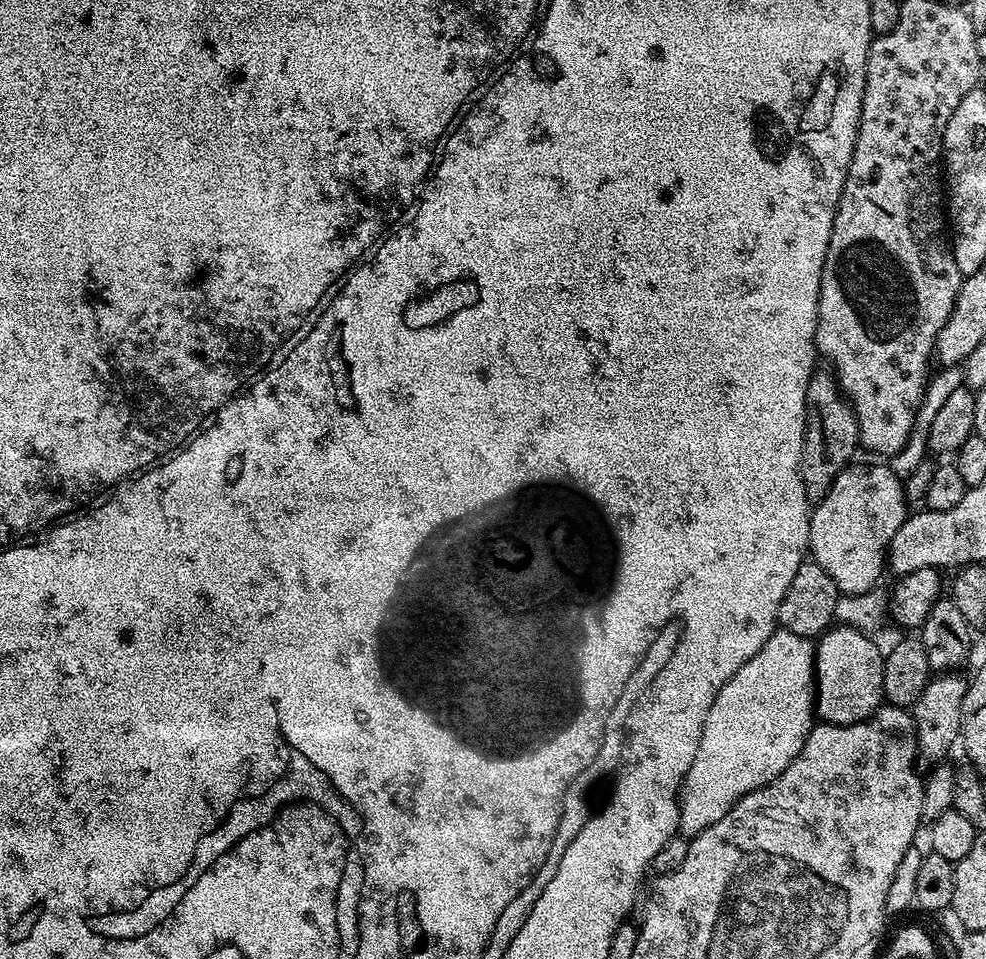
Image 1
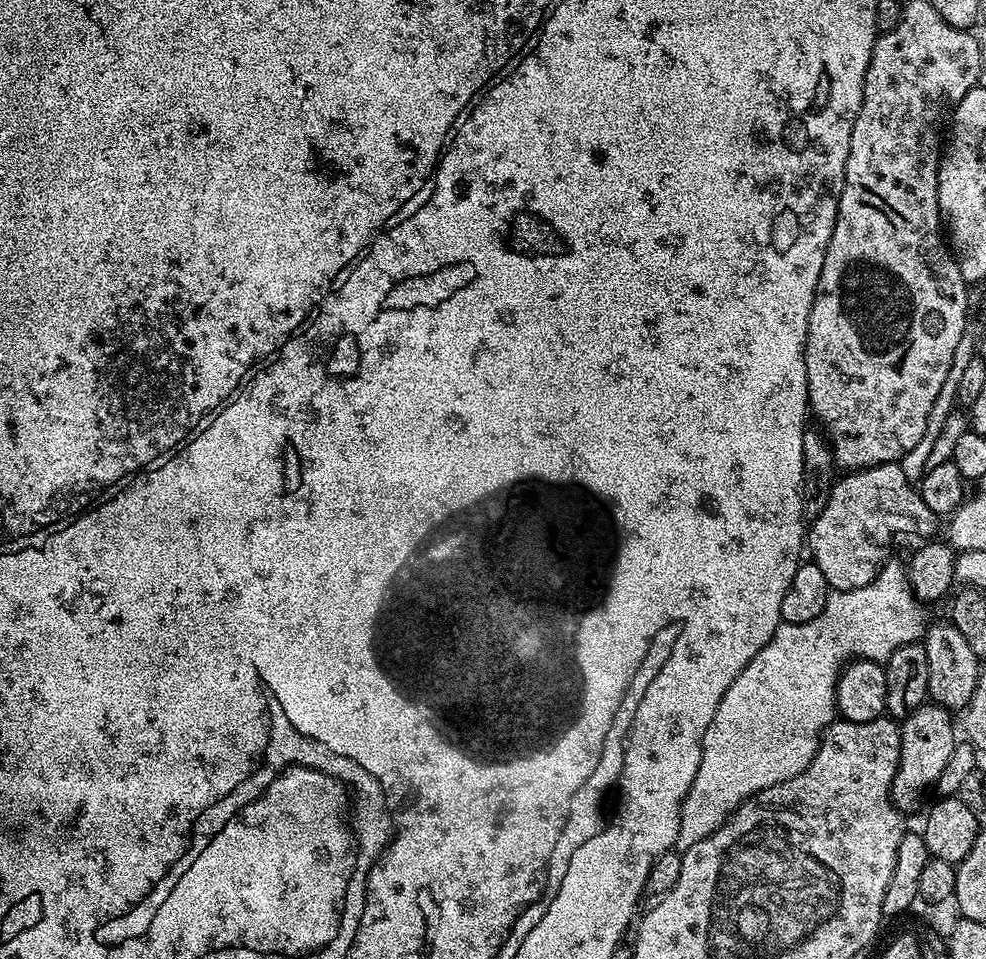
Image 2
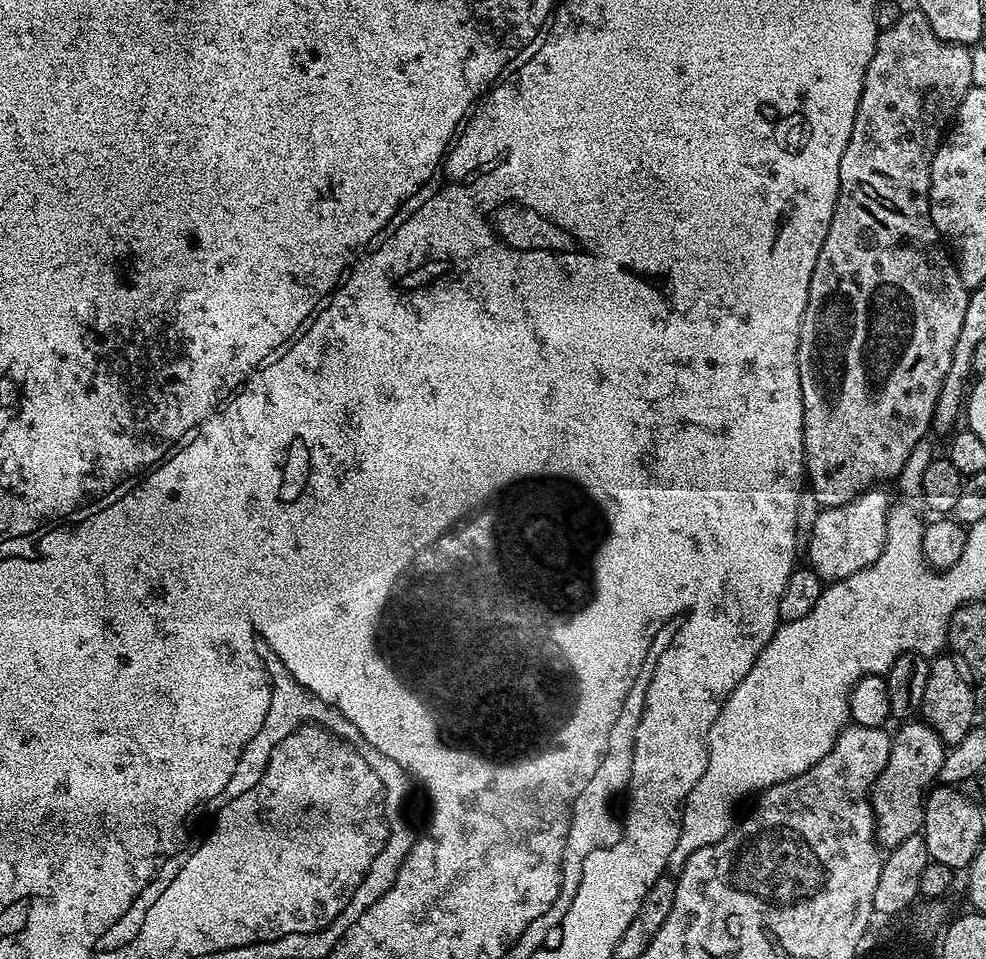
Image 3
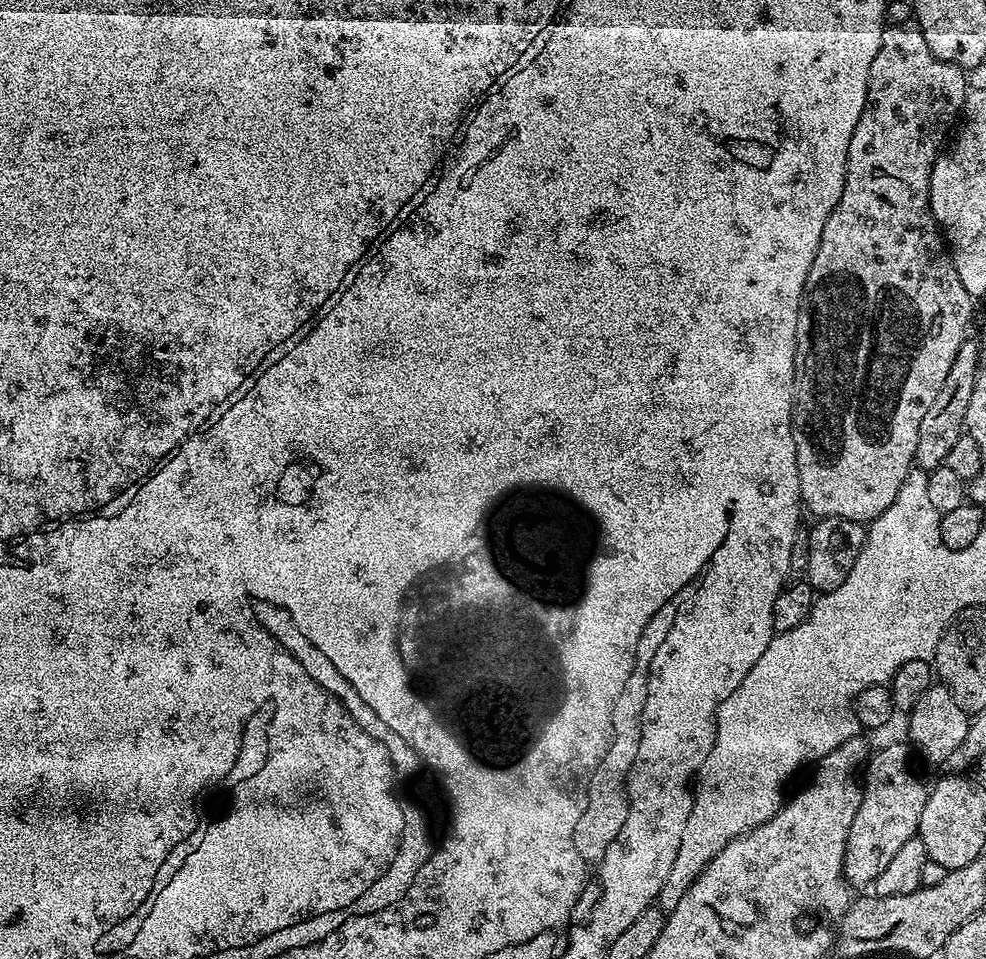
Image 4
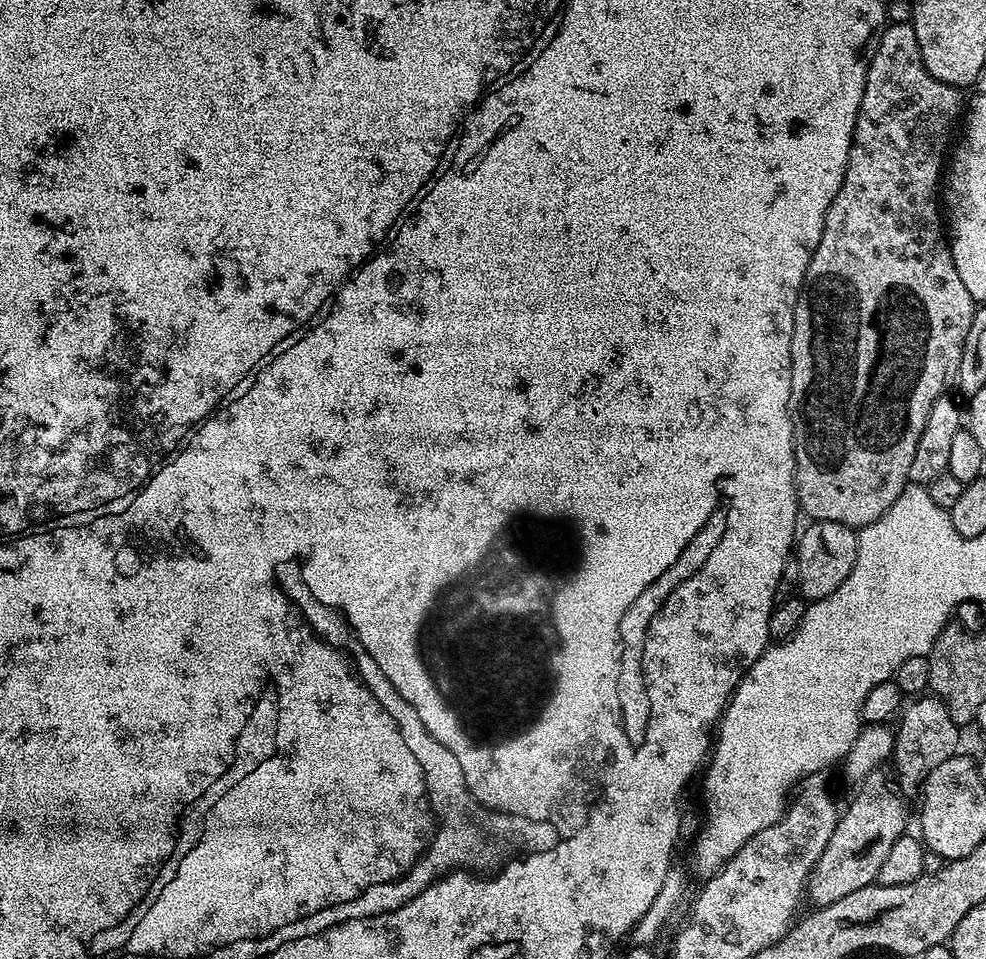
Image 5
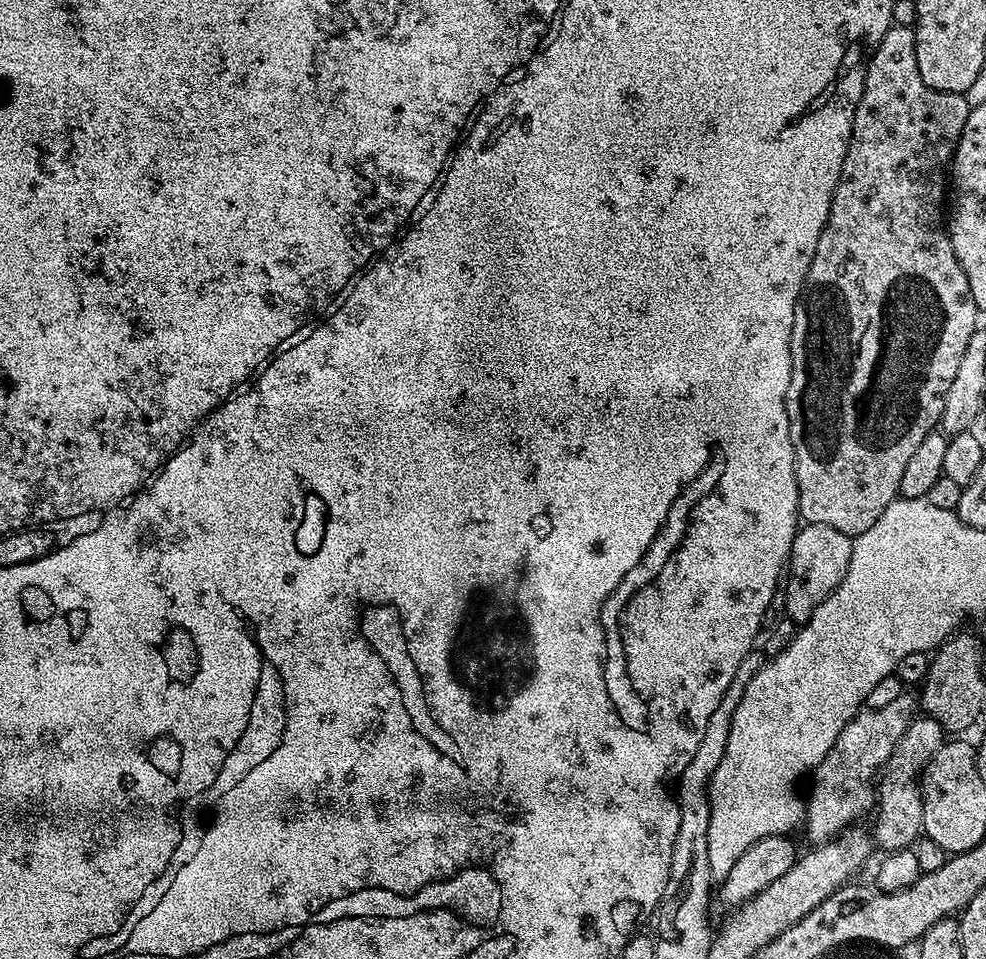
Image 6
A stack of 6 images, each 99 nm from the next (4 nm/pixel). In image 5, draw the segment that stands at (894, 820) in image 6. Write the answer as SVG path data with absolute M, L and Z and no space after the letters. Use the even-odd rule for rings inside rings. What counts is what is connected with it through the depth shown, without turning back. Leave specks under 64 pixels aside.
M924 694L909 704L912 705L909 708L907 705L899 713L900 729L895 729L896 745L892 748L890 757L891 763L896 763L895 783L904 794L909 794L908 792L914 791L915 788L917 791L936 764L946 762L946 758L957 755L959 748L956 747L960 744L961 732L954 718L950 718L950 710L946 710L944 703L935 696Z

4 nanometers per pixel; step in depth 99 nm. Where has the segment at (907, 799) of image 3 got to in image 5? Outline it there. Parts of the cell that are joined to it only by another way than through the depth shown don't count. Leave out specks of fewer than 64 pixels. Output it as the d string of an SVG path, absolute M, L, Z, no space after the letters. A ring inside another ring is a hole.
M874 771L865 780L859 781L857 788L860 789L852 805L843 809L839 822L834 826L834 834L830 834L830 842L826 842L826 850L822 850L822 858L818 858L806 889L807 899L812 899L816 908L825 908L827 904L838 902L838 898L846 898L846 894L854 894L854 890L875 884L886 854L890 854L894 842L905 835L907 828L904 827L908 824L905 797L882 773Z

